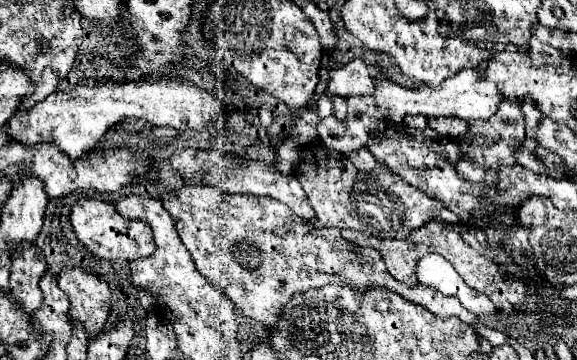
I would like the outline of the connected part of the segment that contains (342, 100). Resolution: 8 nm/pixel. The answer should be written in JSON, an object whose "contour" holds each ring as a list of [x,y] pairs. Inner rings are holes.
{"contour":[[[333,96],[333,116],[339,122],[345,122],[345,116],[347,116],[347,96]]]}

